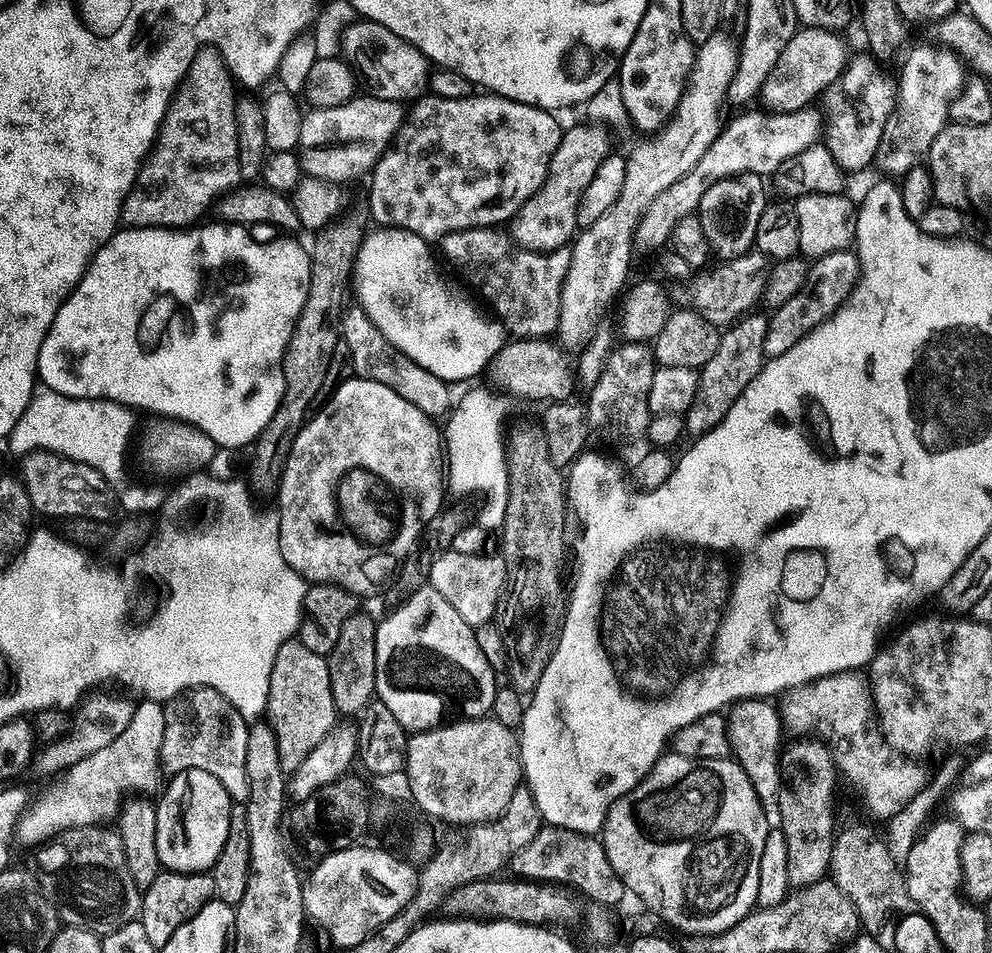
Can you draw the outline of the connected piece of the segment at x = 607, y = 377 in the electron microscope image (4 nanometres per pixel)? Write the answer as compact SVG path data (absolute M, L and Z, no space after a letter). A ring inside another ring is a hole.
M623 343L609 353L598 382L590 391L586 400L586 411L591 429L599 436L612 442L628 442L647 433L651 420L651 410L648 406L648 394L656 369L655 351L647 344ZM642 354L642 358L638 356ZM646 360L648 362L636 362Z

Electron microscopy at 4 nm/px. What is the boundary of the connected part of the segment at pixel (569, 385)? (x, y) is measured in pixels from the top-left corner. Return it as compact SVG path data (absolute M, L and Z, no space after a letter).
M548 338L512 339L504 343L502 350L492 359L492 363L486 369L486 376L492 379L493 385L491 384L491 387L501 393L509 392L512 396L529 396L532 400L544 400L543 402L567 401L571 397L568 395L574 392L574 372L570 364L568 368L568 364L564 360L566 359L565 355L561 352L561 349Z

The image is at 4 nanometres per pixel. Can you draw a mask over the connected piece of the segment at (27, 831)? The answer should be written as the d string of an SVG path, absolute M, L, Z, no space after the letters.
M141 699L135 705L129 726L110 746L70 766L59 779L52 782L57 784L50 785L33 804L31 801L25 807L16 823L15 839L31 846L40 846L67 828L104 826L117 819L128 791L155 793L161 787L162 734L166 734L164 704L158 700Z

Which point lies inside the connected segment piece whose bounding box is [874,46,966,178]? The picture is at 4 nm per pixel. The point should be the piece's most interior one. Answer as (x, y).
(929, 79)

